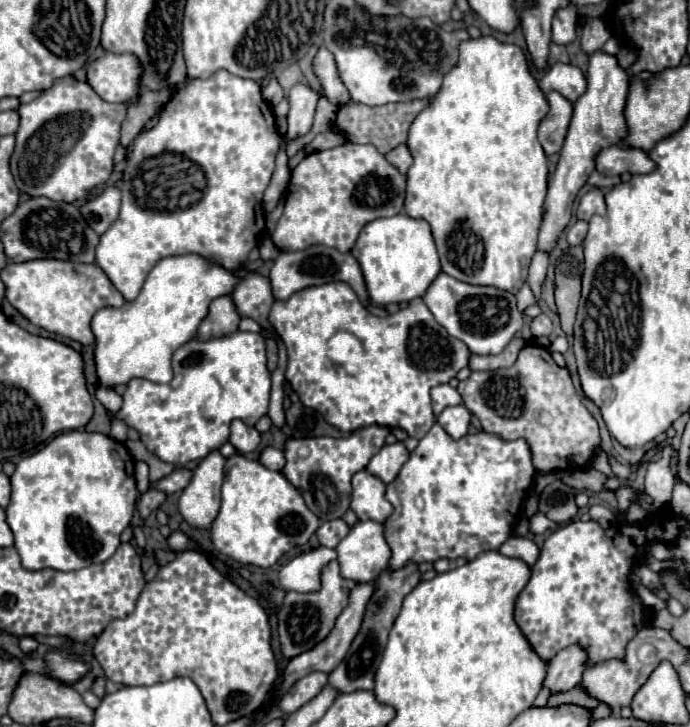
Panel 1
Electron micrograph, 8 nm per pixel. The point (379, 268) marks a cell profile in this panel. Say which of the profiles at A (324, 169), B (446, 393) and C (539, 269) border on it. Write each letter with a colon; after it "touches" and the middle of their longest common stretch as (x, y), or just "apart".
A: touches (369, 222)
B: apart
C: apart

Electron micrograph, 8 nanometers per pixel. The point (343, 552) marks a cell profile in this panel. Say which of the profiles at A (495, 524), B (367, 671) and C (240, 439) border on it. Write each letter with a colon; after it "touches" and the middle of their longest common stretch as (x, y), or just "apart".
A: touches (388, 545)
B: touches (379, 573)
C: apart

